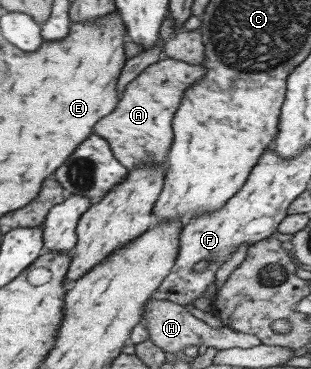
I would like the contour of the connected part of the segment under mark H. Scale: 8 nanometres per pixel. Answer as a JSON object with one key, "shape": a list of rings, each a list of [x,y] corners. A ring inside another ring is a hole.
{"shape":[[[149,300],[141,314],[141,321],[146,322],[148,340],[165,353],[181,352],[187,346],[205,346],[205,348],[225,350],[225,348],[251,348],[260,343],[251,333],[236,332],[225,326],[210,328],[205,322],[191,315],[183,306],[168,301]]]}

